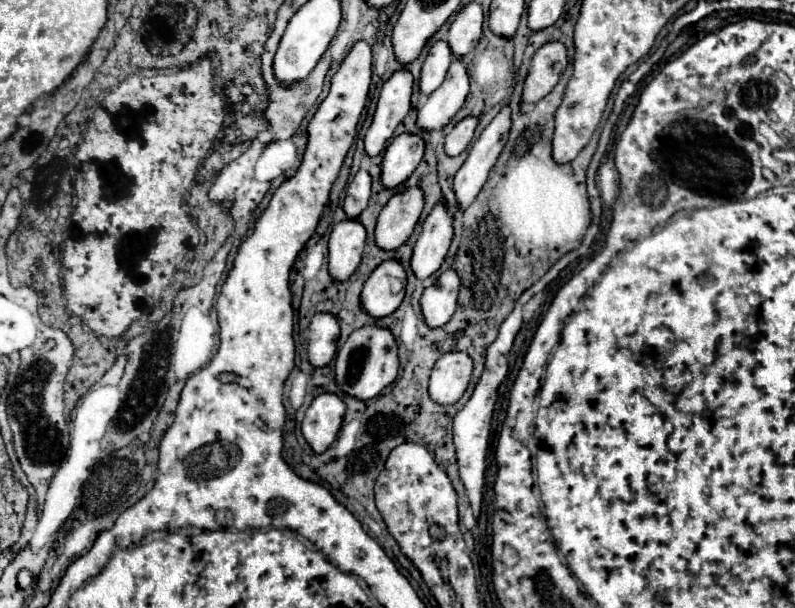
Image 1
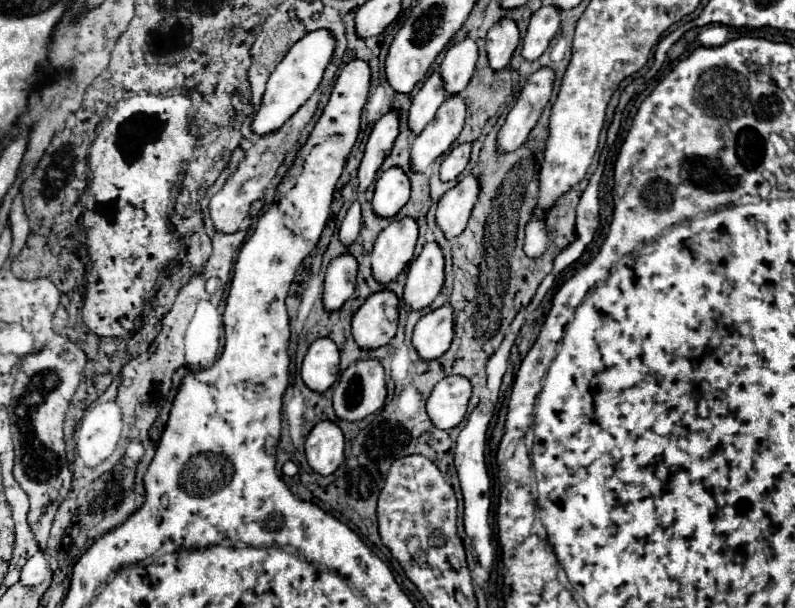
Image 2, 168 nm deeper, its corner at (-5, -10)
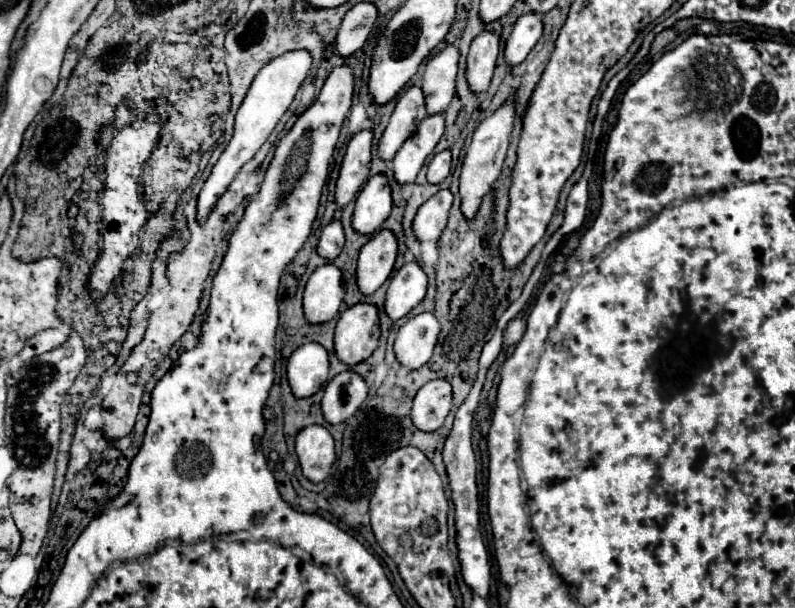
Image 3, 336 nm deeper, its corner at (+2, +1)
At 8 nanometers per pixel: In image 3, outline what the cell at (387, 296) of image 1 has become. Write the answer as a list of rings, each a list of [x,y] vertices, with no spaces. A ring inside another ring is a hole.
[[[359,303],[345,309],[335,327],[335,355],[345,365],[357,365],[371,357],[379,341],[377,307]]]

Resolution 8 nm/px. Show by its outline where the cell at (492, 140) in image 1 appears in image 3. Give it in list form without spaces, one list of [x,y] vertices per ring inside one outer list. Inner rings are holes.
[[[441,189],[419,207],[413,219],[413,235],[417,241],[423,243],[423,241],[439,239],[441,231],[447,225],[447,213],[449,213],[451,201],[453,201],[453,195],[449,193],[449,189]]]

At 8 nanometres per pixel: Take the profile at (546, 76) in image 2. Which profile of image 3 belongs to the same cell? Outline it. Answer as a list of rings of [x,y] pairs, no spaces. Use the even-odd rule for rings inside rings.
[[[509,99],[503,107],[499,107],[493,115],[489,115],[487,119],[483,119],[479,123],[479,127],[475,129],[473,141],[467,149],[463,167],[461,167],[461,175],[459,175],[459,195],[461,195],[461,213],[467,219],[473,219],[479,211],[479,205],[483,201],[483,197],[489,193],[493,181],[499,177],[503,161],[505,161],[505,153],[509,147],[509,139],[511,139],[511,129],[513,129],[513,117],[515,117],[515,105]]]

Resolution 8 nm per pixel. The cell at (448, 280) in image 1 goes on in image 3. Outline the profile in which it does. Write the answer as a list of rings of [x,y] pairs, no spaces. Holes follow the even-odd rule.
[[[421,313],[411,317],[397,333],[393,351],[407,371],[415,371],[425,365],[435,349],[437,335],[439,335],[439,321],[433,313]]]

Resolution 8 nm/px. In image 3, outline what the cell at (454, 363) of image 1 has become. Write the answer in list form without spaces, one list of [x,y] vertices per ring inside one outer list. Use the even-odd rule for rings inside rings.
[[[435,379],[423,385],[411,409],[411,421],[419,431],[437,431],[451,409],[451,385],[445,379]]]

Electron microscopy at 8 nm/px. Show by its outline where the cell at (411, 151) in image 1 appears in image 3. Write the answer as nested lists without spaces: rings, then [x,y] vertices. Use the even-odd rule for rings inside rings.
[[[385,175],[371,177],[355,201],[353,229],[361,235],[373,235],[391,213],[391,189]]]

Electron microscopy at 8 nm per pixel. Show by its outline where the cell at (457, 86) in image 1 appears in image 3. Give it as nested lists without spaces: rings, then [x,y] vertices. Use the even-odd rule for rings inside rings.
[[[443,113],[435,115],[435,117],[425,117],[421,121],[419,129],[415,131],[415,135],[411,135],[403,143],[403,147],[399,149],[399,153],[393,159],[393,177],[399,185],[407,185],[407,183],[415,181],[425,159],[431,155],[431,151],[439,143],[443,129],[445,129]]]

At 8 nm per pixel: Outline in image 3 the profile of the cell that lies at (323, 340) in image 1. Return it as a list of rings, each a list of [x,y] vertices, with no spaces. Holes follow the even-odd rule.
[[[305,343],[287,363],[287,379],[297,399],[315,395],[329,377],[329,357],[319,343]]]

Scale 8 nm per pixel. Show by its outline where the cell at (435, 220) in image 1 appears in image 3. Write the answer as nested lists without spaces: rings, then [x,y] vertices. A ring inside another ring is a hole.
[[[413,261],[405,263],[393,277],[385,297],[385,313],[391,321],[405,317],[423,297],[427,291],[427,275],[425,271]]]

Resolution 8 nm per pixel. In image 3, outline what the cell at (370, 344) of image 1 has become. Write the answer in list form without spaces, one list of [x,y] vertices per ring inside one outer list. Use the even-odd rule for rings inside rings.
[[[343,371],[333,377],[321,401],[321,411],[327,423],[337,425],[353,417],[367,397],[367,383],[353,371]]]

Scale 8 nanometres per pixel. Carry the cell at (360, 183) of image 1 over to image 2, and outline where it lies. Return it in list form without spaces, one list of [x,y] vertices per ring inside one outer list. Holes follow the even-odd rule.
[[[398,108],[388,110],[374,124],[366,150],[364,150],[360,170],[358,170],[360,190],[366,190],[374,182],[378,168],[382,166],[384,158],[390,154],[390,150],[398,138],[398,128],[400,128],[400,110]]]

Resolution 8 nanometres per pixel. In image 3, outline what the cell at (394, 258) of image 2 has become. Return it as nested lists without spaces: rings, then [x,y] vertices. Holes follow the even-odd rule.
[[[377,231],[373,239],[361,247],[357,259],[357,285],[363,295],[375,293],[391,275],[397,257],[397,239],[391,231]]]

